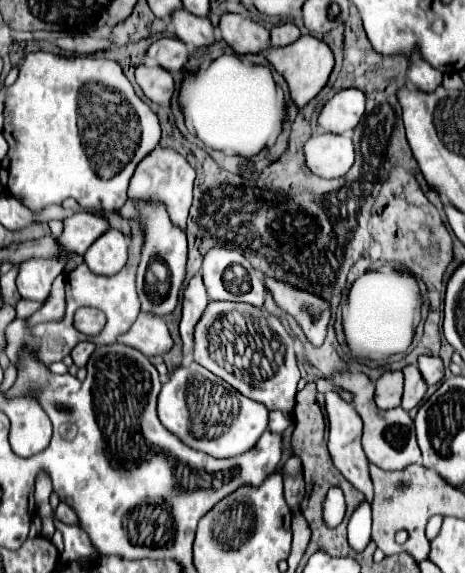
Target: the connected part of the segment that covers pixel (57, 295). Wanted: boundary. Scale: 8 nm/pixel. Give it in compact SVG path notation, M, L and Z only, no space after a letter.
M61 274L55 278L51 294L45 300L45 304L25 320L29 326L35 326L40 322L55 322L63 318L65 314L65 290L63 290L63 286L65 286L65 276Z

